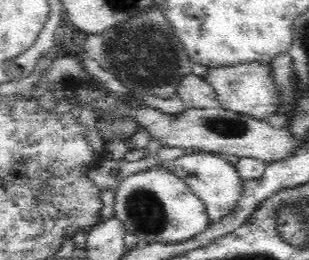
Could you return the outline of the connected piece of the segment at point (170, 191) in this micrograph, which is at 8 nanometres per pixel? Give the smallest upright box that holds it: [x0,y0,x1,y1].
[114,167,211,244]

